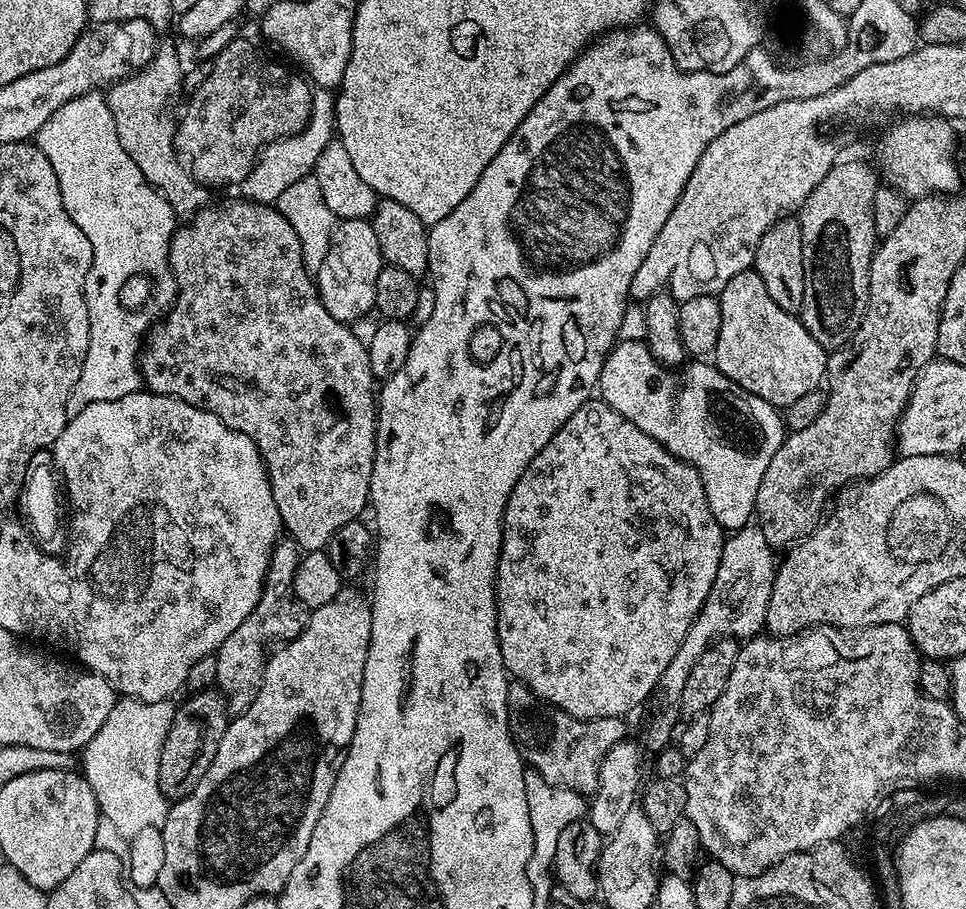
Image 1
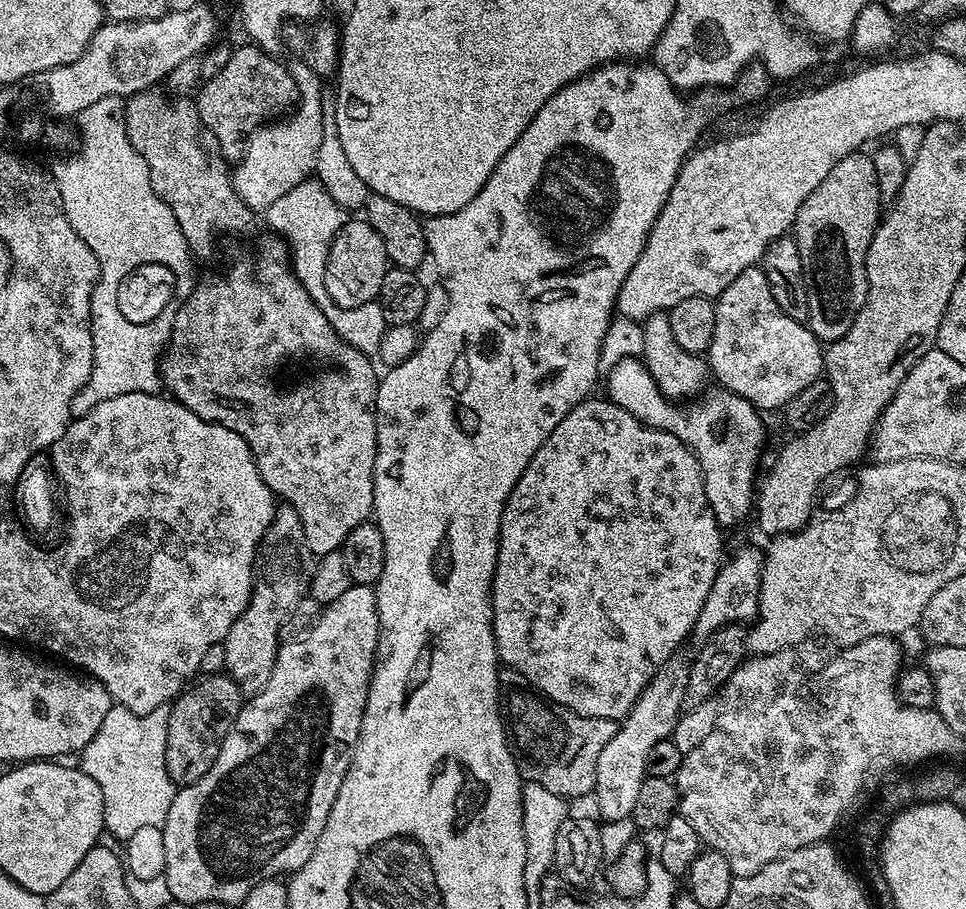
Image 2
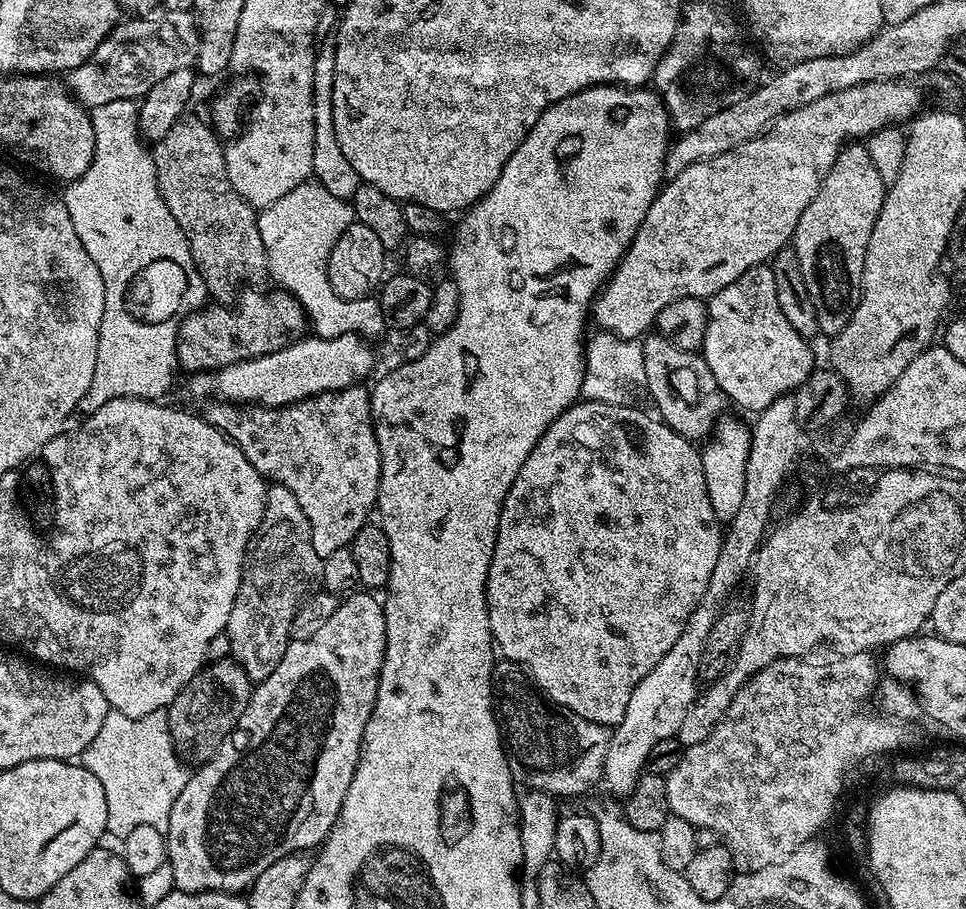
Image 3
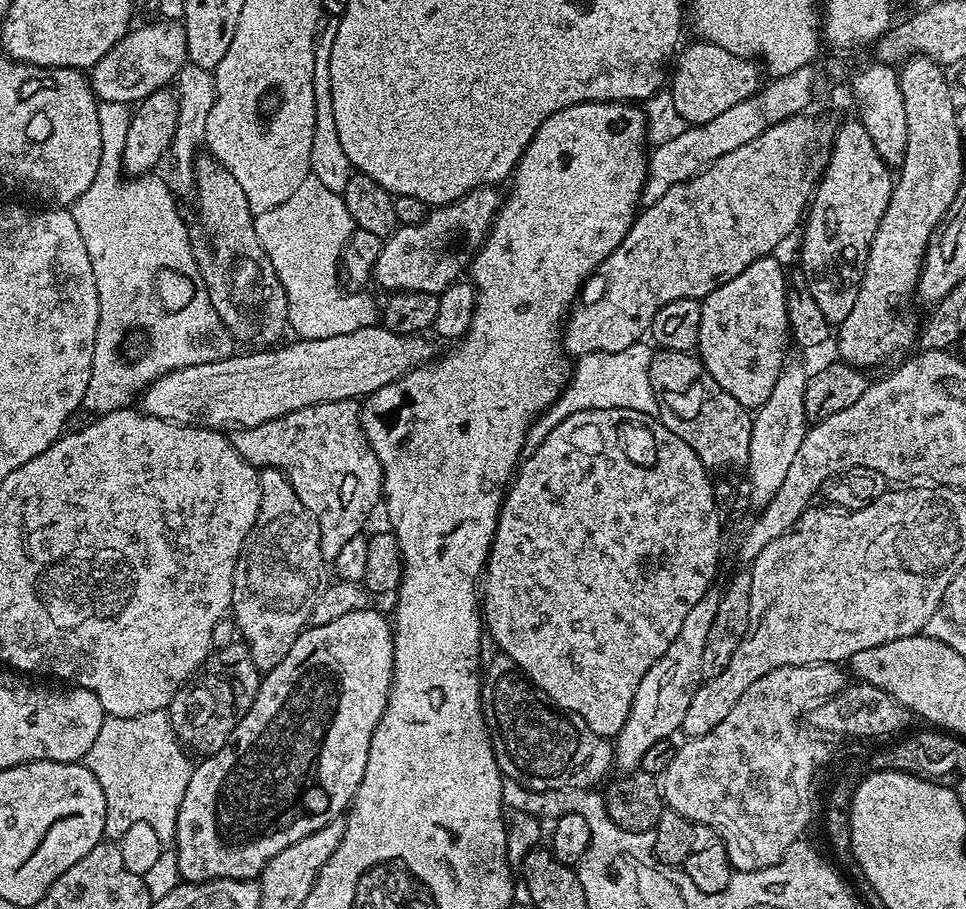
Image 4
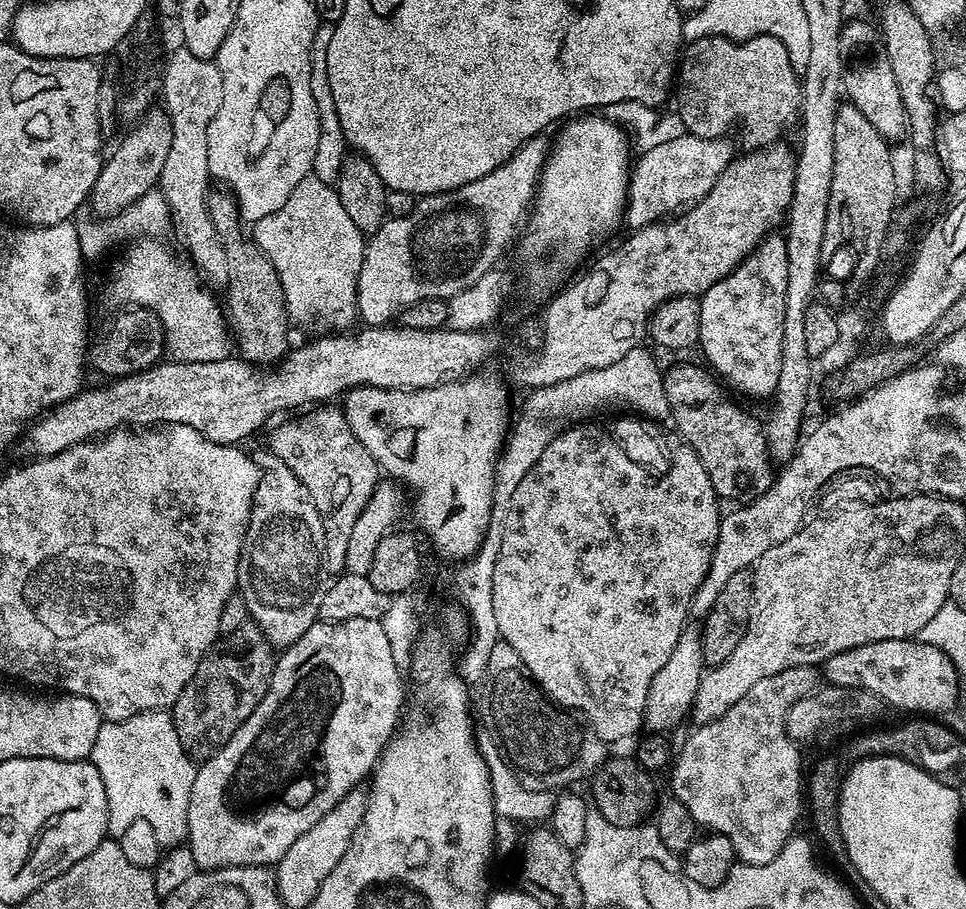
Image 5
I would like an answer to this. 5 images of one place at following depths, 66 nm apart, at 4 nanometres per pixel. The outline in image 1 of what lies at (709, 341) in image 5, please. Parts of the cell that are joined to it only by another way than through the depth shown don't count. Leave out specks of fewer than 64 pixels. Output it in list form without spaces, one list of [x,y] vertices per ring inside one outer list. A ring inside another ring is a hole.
[[[755,270],[734,274],[734,278],[730,278],[730,282],[726,282],[724,289],[718,293],[718,299],[722,306],[722,330],[718,333],[714,363],[718,371],[726,374],[726,378],[742,386],[742,390],[758,394],[758,398],[770,402],[778,410],[786,409],[802,395],[819,389],[825,383],[829,353],[821,344],[814,342],[799,315],[782,310],[782,306],[774,303],[774,298],[770,298],[766,285]]]

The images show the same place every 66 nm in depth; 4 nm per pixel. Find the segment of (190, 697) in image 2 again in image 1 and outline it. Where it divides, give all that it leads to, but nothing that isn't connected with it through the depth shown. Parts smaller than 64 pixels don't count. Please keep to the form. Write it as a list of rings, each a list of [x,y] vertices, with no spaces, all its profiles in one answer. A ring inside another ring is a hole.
[[[192,692],[188,697],[184,705],[181,703],[177,707],[174,722],[170,722],[158,766],[160,788],[172,802],[189,796],[206,770],[210,770],[210,762],[214,762],[214,754],[218,754],[218,742],[222,742],[222,734],[226,734],[230,723],[228,702],[223,692]]]

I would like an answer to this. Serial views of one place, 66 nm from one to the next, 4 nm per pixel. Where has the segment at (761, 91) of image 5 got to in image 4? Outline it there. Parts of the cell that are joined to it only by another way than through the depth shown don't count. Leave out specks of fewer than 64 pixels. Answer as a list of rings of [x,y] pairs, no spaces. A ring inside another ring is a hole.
[[[695,43],[675,57],[676,73],[670,76],[672,104],[688,126],[705,124],[712,118],[718,118],[722,110],[730,110],[730,106],[750,98],[762,88],[761,65],[755,59],[730,54],[730,50],[722,50],[722,46],[717,44]]]

